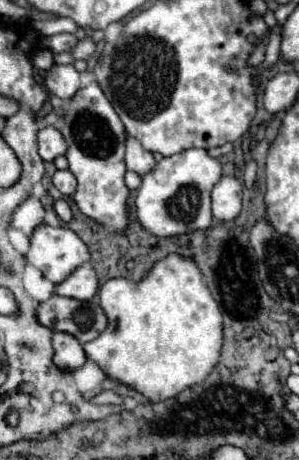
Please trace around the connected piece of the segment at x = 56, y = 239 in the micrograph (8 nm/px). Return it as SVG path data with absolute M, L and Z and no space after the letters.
M39 224L31 234L27 262L43 272L53 284L63 282L77 266L89 260L85 242L69 228L53 228Z

